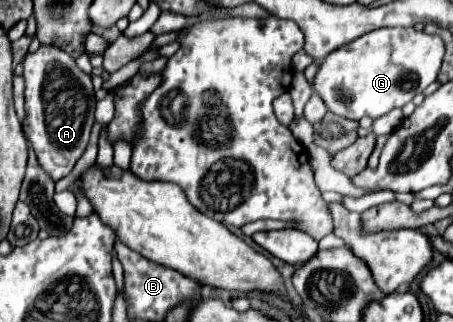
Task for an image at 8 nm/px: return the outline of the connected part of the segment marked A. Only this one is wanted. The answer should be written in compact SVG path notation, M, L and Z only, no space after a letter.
M42 45L36 53L26 55L24 77L24 135L36 153L38 165L42 165L42 169L52 177L52 181L60 181L72 171L88 145L96 109L92 79L78 69L76 61L66 51L56 49L54 45Z

